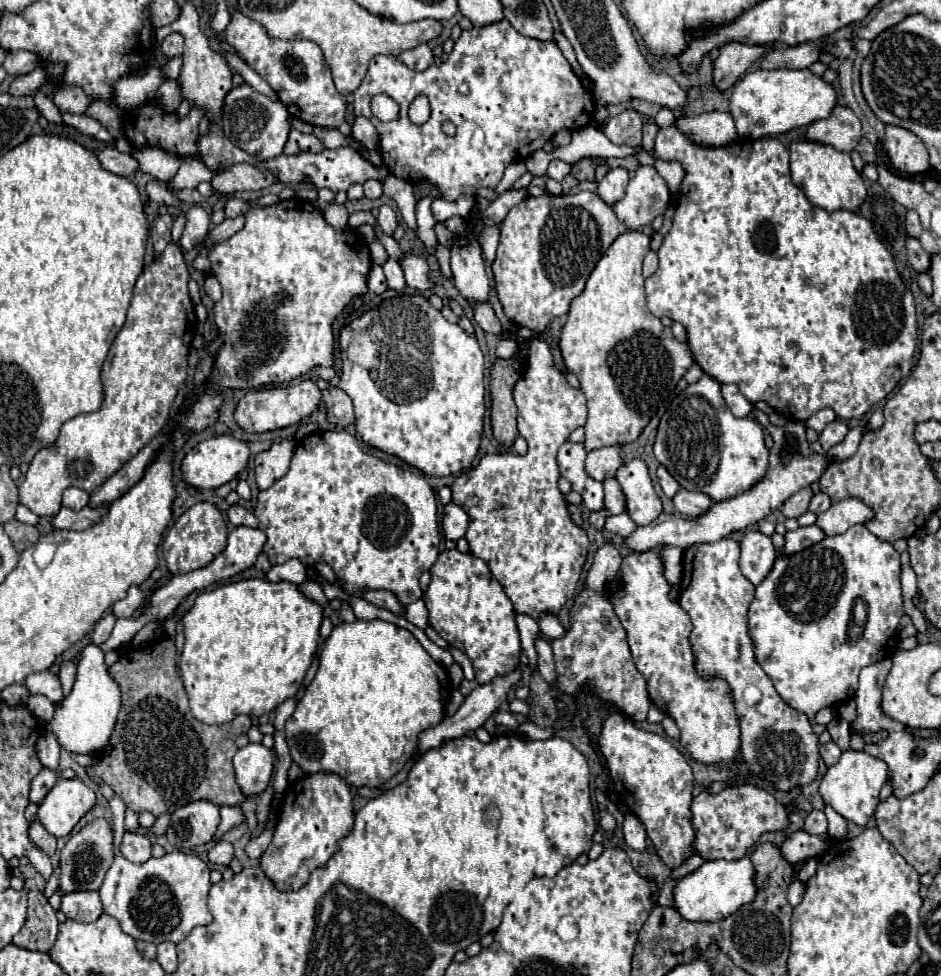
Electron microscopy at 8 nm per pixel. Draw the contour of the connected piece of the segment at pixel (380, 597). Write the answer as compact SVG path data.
M365 589L361 597L363 597L365 601L369 601L371 605L375 605L375 607L389 609L391 613L403 615L403 607L399 605L397 597L395 597L391 591L373 591L373 589Z

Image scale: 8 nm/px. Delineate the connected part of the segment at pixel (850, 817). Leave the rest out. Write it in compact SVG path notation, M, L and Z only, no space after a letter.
M845 751L841 759L827 769L827 773L821 779L819 793L827 805L831 805L839 815L843 815L847 821L853 821L861 827L867 825L871 815L875 813L875 807L879 803L879 791L887 781L887 765L871 757L865 751Z

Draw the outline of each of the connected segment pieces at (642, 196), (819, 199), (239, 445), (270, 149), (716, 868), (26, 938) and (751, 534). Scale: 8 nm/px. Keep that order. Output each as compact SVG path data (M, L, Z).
M641 175L629 181L627 193L619 205L619 219L629 231L649 225L657 215L663 215L669 205L669 189L661 177L645 181Z
M807 139L793 141L789 145L789 153L791 153L791 179L813 205L825 211L837 211L837 209L855 211L863 203L867 195L865 183L863 177L855 171L849 153L841 153L833 145Z
M219 435L219 437L205 439L195 449L191 449L181 463L181 471L189 485L201 487L201 489L217 489L217 487L233 481L239 473L243 473L247 469L249 457L251 457L251 449L249 449L247 441L235 439L231 435Z
M243 83L233 87L233 91L225 95L221 129L225 137L239 149L257 155L259 159L273 159L285 147L285 141L291 131L291 115L281 101L271 101L267 95L257 93L249 83Z
M749 857L739 861L705 861L697 871L681 877L673 889L673 909L685 919L693 923L705 921L719 921L735 913L741 905L751 903L755 899L755 885L753 885L755 869Z
M29 891L29 911L23 929L13 937L13 945L29 951L51 951L57 939L59 921L41 891Z
M749 529L743 535L739 567L741 567L743 575L753 585L761 583L769 575L775 559L777 559L777 551L775 551L775 547L771 543L771 537L763 535L757 529Z

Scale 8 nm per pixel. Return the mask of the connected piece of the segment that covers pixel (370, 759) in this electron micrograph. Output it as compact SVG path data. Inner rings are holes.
M381 619L339 623L321 649L315 679L285 723L291 757L307 775L331 771L353 787L381 787L397 775L415 753L419 733L441 723L449 691L451 683L447 671L431 659L407 629L399 629Z

